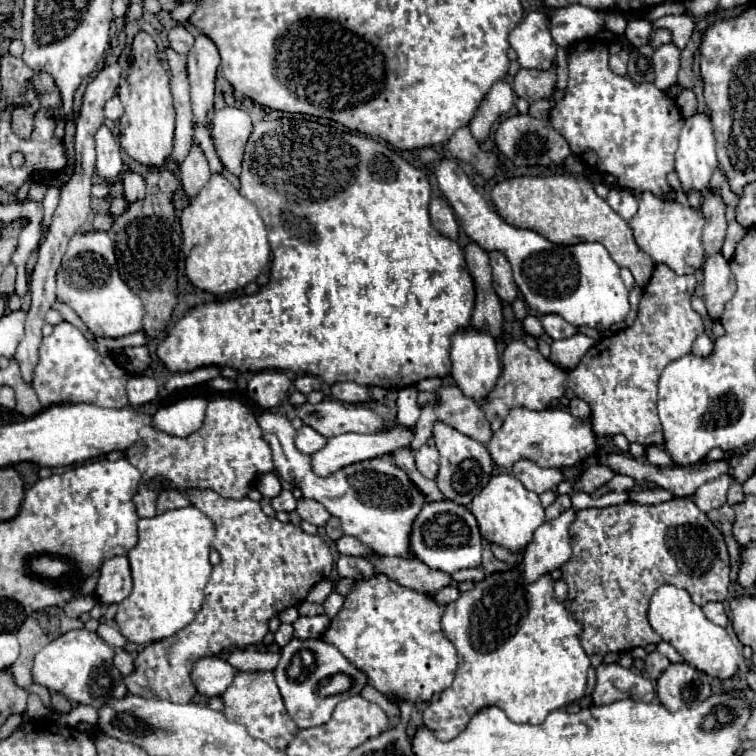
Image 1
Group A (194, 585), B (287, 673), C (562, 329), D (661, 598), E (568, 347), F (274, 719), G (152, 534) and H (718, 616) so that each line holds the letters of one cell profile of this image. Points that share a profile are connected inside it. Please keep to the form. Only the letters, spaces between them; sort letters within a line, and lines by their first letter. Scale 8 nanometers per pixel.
A G
B
C
D
E
F
H

